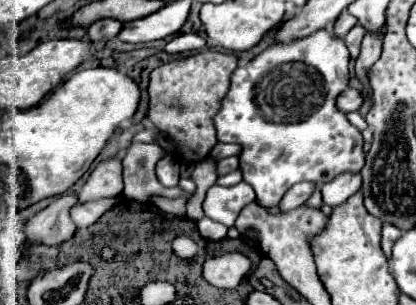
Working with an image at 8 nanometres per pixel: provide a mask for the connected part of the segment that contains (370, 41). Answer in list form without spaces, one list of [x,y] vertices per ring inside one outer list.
[[[385,26],[377,32],[367,32],[365,38],[363,38],[363,44],[361,44],[361,54],[355,62],[355,70],[357,70],[357,76],[363,84],[367,84],[367,68],[371,64],[375,64],[381,56],[381,42],[383,42],[383,36],[385,36]]]

